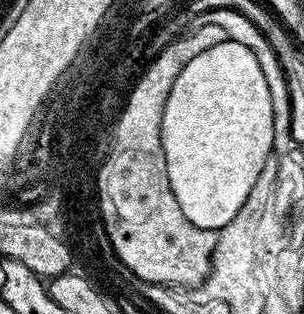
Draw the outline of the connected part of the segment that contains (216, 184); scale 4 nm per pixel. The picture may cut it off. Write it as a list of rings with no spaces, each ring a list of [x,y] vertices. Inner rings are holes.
[[[228,38],[222,44],[205,49],[184,65],[164,105],[162,144],[172,193],[176,193],[176,201],[180,201],[180,209],[184,209],[184,215],[192,225],[217,232],[229,228],[248,201],[261,170],[271,162],[274,121],[273,94],[269,92],[267,68],[247,45]]]

